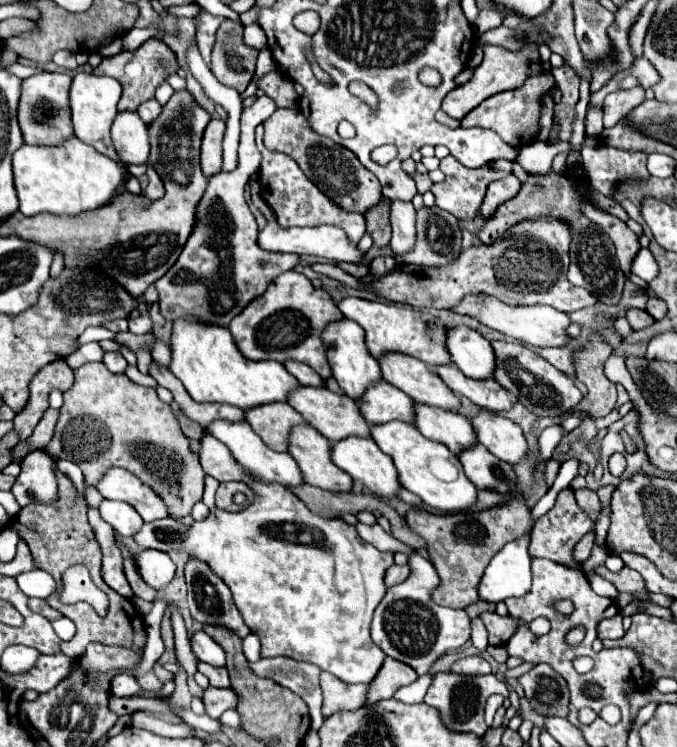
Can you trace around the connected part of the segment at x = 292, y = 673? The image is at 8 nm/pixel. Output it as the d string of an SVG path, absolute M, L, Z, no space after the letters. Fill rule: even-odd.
M268 657L256 663L250 663L250 669L260 675L274 679L276 683L288 687L292 693L302 697L308 705L310 728L318 731L324 722L322 715L322 691L320 688L320 667L312 663L296 661L292 657Z

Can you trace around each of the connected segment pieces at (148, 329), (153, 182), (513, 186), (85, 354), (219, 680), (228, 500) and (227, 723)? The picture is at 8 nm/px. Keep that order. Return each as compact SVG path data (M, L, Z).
M140 309L140 315L136 319L130 319L130 331L134 335L144 335L144 333L152 333L152 319L148 309Z
M146 163L146 167L148 167L146 175L148 175L148 181L150 181L150 183L148 183L144 195L146 195L148 199L160 199L160 197L164 195L164 183L162 183L162 179L158 177L158 173L156 173L156 169L154 169L152 163Z
M504 177L504 179L498 179L496 183L492 183L492 187L488 187L488 193L486 193L486 199L480 207L480 213L484 219L490 219L496 209L506 203L508 199L516 197L516 193L520 191L520 181L516 177Z
M86 343L86 345L82 345L80 349L76 349L74 353L70 353L68 357L66 357L66 363L72 367L72 369L76 369L76 367L80 367L82 363L88 363L88 361L102 361L104 359L104 349L100 347L100 343Z
M198 663L198 671L202 671L210 679L212 687L230 687L230 677L226 667L212 667L206 663Z
M228 481L228 483L220 483L220 487L218 487L218 491L216 491L216 507L226 511L226 509L228 509L226 505L232 505L232 495L234 495L236 491L246 493L246 497L248 497L250 503L256 499L254 493L248 493L248 487L246 487L244 481Z
M228 709L226 713L222 713L222 717L220 717L220 723L222 723L224 727L232 727L232 729L242 729L242 719L240 719L238 711L234 711L234 709Z

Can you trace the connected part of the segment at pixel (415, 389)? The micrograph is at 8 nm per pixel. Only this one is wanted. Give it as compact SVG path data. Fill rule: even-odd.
M384 355L380 359L384 381L392 383L416 403L440 407L444 411L458 411L460 397L420 359L406 355Z

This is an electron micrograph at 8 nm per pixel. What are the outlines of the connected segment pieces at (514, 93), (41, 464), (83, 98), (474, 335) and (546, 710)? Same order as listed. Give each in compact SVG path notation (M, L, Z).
M542 73L538 77L528 79L520 89L512 89L506 93L498 93L494 97L488 97L478 107L474 107L470 113L464 115L460 121L460 127L486 127L492 129L502 137L504 143L518 149L522 145L530 145L536 141L540 131L540 109L542 109L542 97L548 93L548 87L552 87L554 77L550 73Z
M32 451L22 459L22 471L12 485L12 493L22 507L32 501L52 503L58 499L58 481L54 465L56 461L44 451Z
M76 73L70 87L70 109L72 109L72 123L74 123L76 137L92 145L96 151L114 159L127 170L114 149L110 134L112 121L116 117L118 89L120 89L120 83L112 77L98 77L94 73Z
M454 327L448 331L448 351L454 365L470 379L490 379L496 371L496 355L488 339L470 327Z
M536 665L520 679L526 699L542 717L568 717L570 691L566 681L548 665Z

